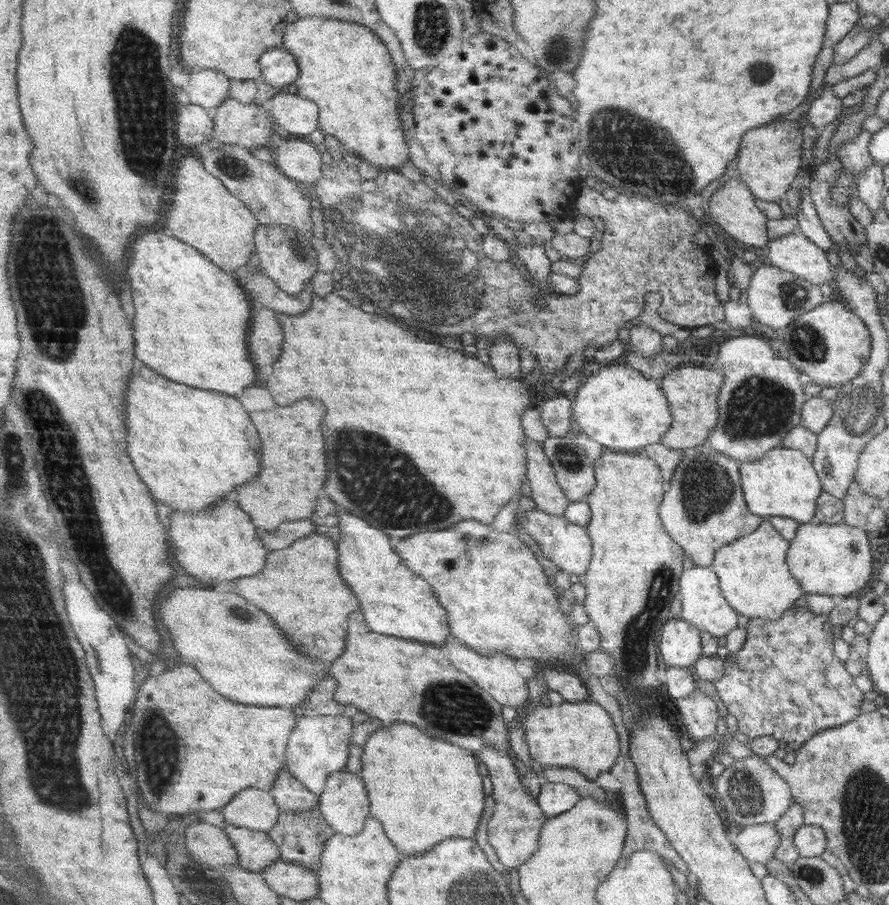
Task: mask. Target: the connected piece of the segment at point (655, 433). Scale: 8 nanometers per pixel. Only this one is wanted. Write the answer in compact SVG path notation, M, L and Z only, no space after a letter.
M608 365L592 368L580 389L574 395L574 420L581 430L605 447L625 453L643 453L651 444L662 442L662 438L670 432L675 421L673 408L666 392L659 382L648 378L641 370L626 365Z

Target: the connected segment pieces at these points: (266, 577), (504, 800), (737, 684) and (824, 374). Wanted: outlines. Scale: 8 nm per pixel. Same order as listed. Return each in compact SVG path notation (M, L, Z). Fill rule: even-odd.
M314 533L309 537L297 540L290 548L274 550L270 552L270 559L266 564L266 570L260 576L240 577L236 592L250 598L256 606L262 606L276 622L290 634L292 642L306 654L318 656L324 662L334 662L346 652L348 642L348 630L350 630L350 616L352 612L363 608L361 600L354 590L348 586L348 582L342 577L340 570L339 543L324 534Z
M487 746L478 756L488 766L494 784L492 796L495 799L495 810L487 824L489 842L495 847L497 856L507 868L518 868L537 854L541 845L542 830L550 818L545 810L542 810L539 797L535 797L525 782L520 780L514 760L508 752Z
M793 606L780 619L770 621L750 618L746 626L746 641L738 652L728 654L724 676L713 681L728 713L738 721L738 731L749 738L771 736L786 742L794 751L817 732L854 720L868 707L864 694L854 684L854 677L846 671L833 651L833 626L828 614L814 614L807 606Z
M826 299L816 308L803 312L781 331L788 344L788 360L822 387L839 388L860 374L871 354L871 336L862 319L840 301Z

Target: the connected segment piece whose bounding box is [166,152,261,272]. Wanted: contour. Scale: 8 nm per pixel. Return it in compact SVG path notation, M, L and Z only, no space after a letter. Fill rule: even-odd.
M201 152L182 160L178 170L178 194L174 196L174 206L166 220L176 238L198 246L198 250L208 254L208 258L214 258L218 266L234 272L250 265L252 254L257 252L257 230L261 222L243 200L236 198L224 182L204 166Z

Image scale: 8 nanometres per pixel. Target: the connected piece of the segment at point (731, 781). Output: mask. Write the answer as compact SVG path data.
M759 756L734 761L714 779L715 796L723 804L724 816L733 823L747 827L775 823L790 808L793 796L789 784Z

